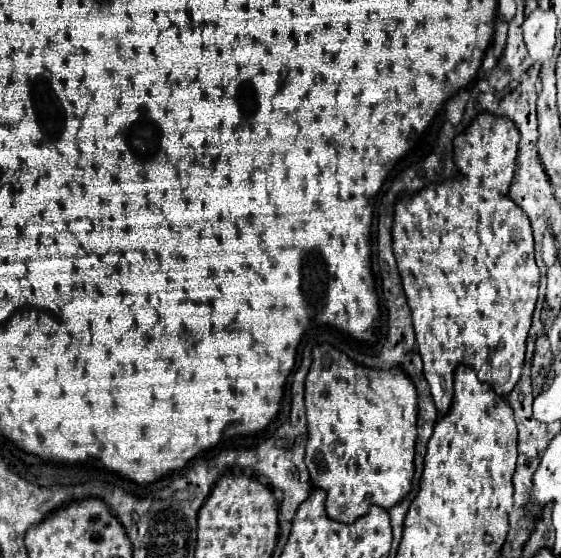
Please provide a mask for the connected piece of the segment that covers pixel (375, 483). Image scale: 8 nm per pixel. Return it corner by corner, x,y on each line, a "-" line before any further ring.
330,344
312,348
312,366
306,378
306,420
308,444
306,466
316,488
326,490
326,514
340,522
354,522
366,508
376,504
390,508
410,492
414,474
414,444
416,444
416,390
410,376
394,366
390,370
364,368
352,362
346,354

